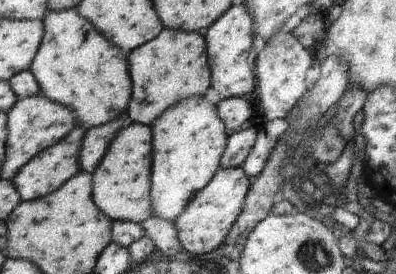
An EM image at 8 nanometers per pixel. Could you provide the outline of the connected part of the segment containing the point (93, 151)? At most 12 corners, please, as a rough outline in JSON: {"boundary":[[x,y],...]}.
{"boundary":[[119,119],[88,129],[79,157],[93,176],[120,132]]}

